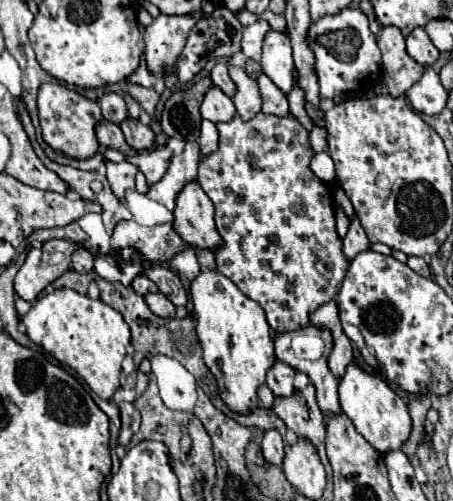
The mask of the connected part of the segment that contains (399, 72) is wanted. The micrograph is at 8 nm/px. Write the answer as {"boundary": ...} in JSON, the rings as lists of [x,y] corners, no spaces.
{"boundary":[[[383,27],[377,43],[383,53],[383,83],[377,93],[393,97],[405,95],[421,79],[423,67],[407,55],[405,39],[397,27]]]}

